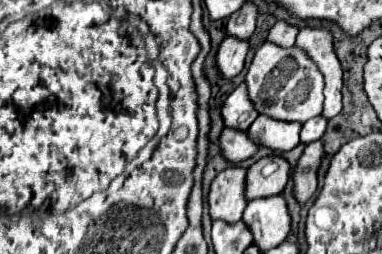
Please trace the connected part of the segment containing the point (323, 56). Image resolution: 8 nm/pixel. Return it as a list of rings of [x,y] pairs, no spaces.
[[[305,26],[297,36],[297,46],[303,46],[307,54],[321,66],[325,76],[325,118],[333,118],[341,112],[341,86],[343,86],[343,68],[333,48],[333,32],[325,26]]]

